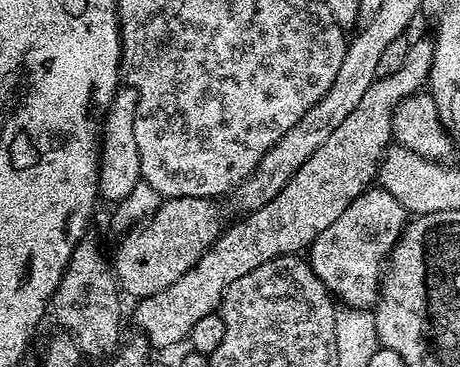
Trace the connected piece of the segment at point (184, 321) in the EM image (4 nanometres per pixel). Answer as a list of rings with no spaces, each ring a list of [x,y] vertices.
[[[429,38],[418,39],[409,44],[408,55],[404,65],[391,76],[375,79],[374,84],[360,97],[360,105],[332,129],[328,141],[296,169],[294,176],[260,209],[241,216],[239,223],[225,228],[218,240],[180,277],[180,281],[172,281],[168,289],[160,289],[160,293],[152,293],[148,297],[137,300],[134,306],[134,323],[139,327],[151,348],[174,347],[189,336],[192,325],[200,321],[200,317],[215,314],[221,308],[222,298],[239,277],[244,273],[252,273],[264,261],[272,261],[281,255],[298,255],[305,252],[311,243],[360,197],[360,193],[375,182],[378,164],[392,143],[394,129],[392,117],[402,100],[409,95],[417,95],[427,86],[434,45]]]

